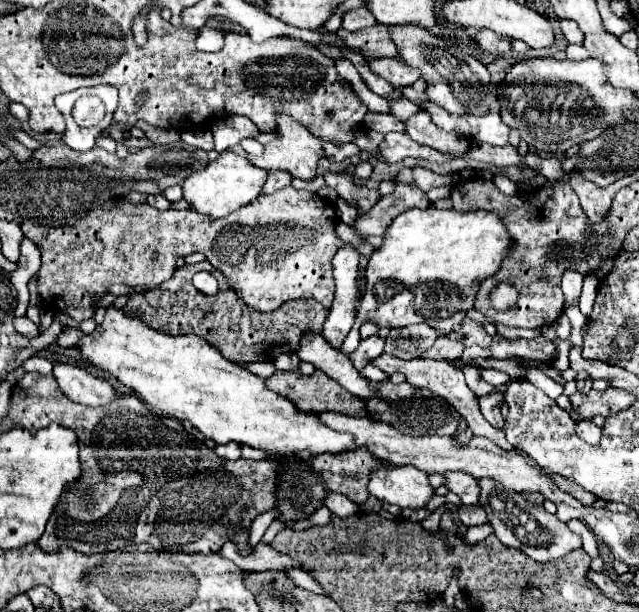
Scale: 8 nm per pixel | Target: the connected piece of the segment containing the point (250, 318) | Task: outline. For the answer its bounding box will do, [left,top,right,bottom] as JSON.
[124,261,326,363]

